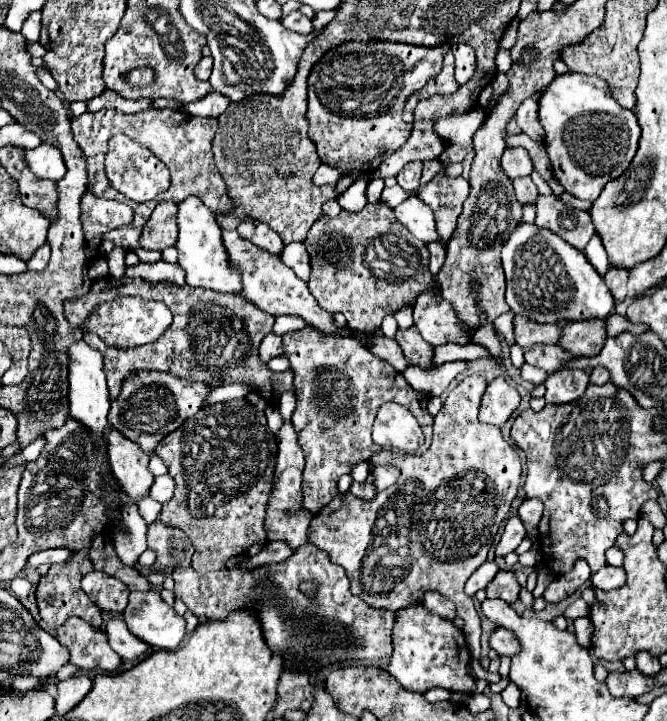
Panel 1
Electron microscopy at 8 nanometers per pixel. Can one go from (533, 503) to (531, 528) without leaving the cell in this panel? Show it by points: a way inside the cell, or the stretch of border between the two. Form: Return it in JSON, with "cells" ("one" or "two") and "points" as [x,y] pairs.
{"cells":"one","points":[[526,515]]}

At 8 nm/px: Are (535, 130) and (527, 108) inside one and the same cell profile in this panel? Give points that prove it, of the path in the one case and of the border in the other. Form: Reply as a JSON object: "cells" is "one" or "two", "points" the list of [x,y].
{"cells":"one","points":[[525,125],[523,112]]}

